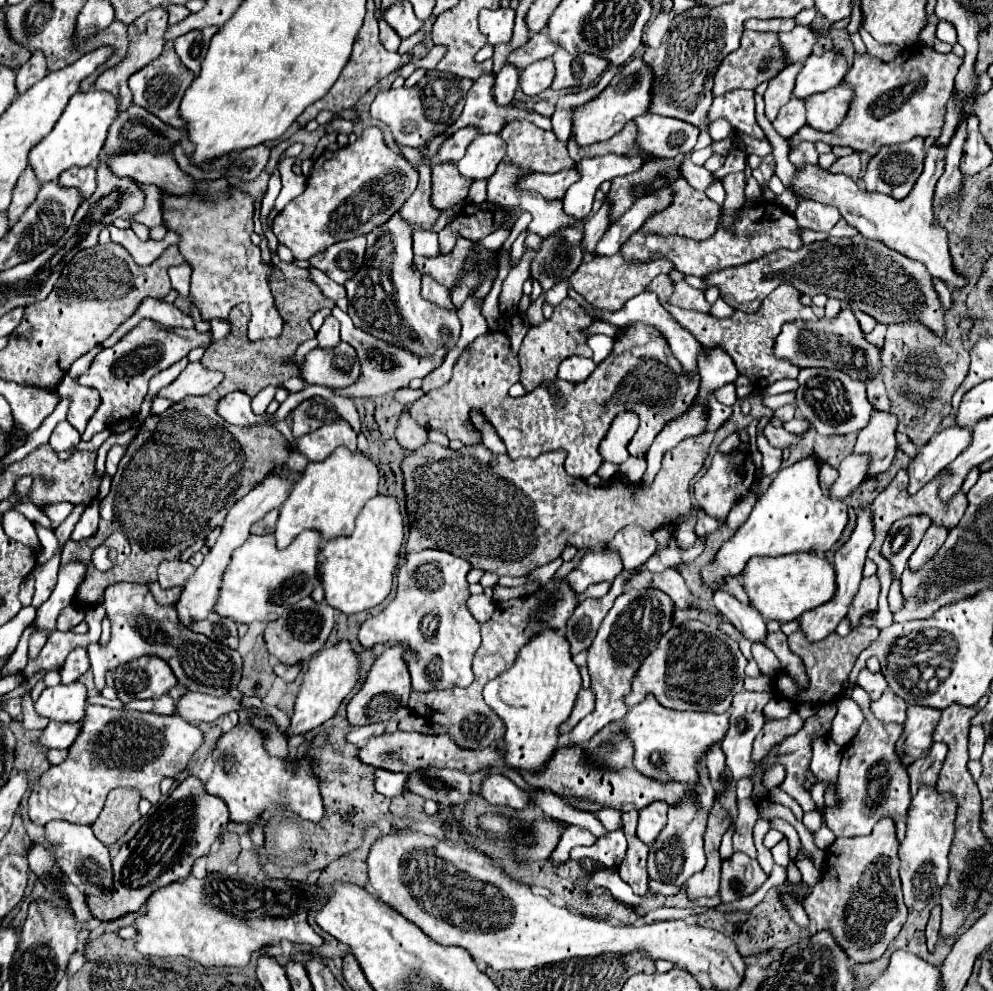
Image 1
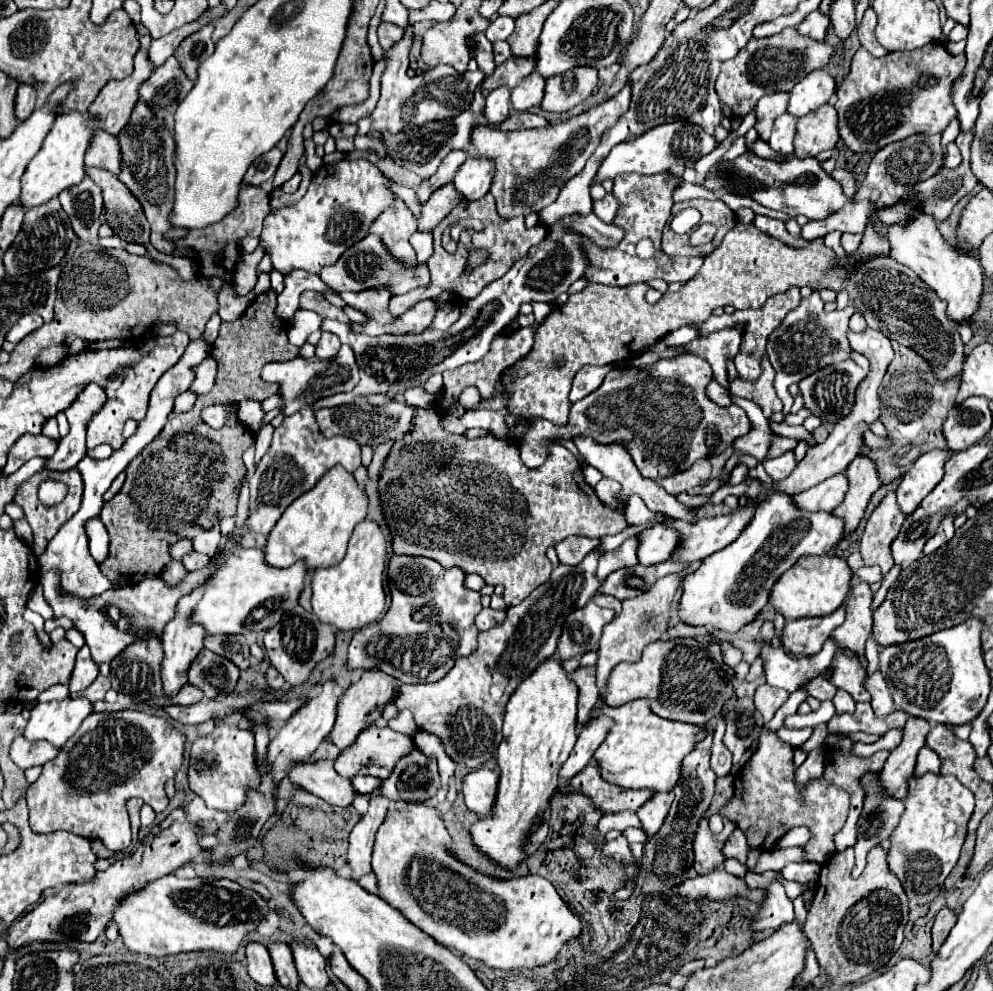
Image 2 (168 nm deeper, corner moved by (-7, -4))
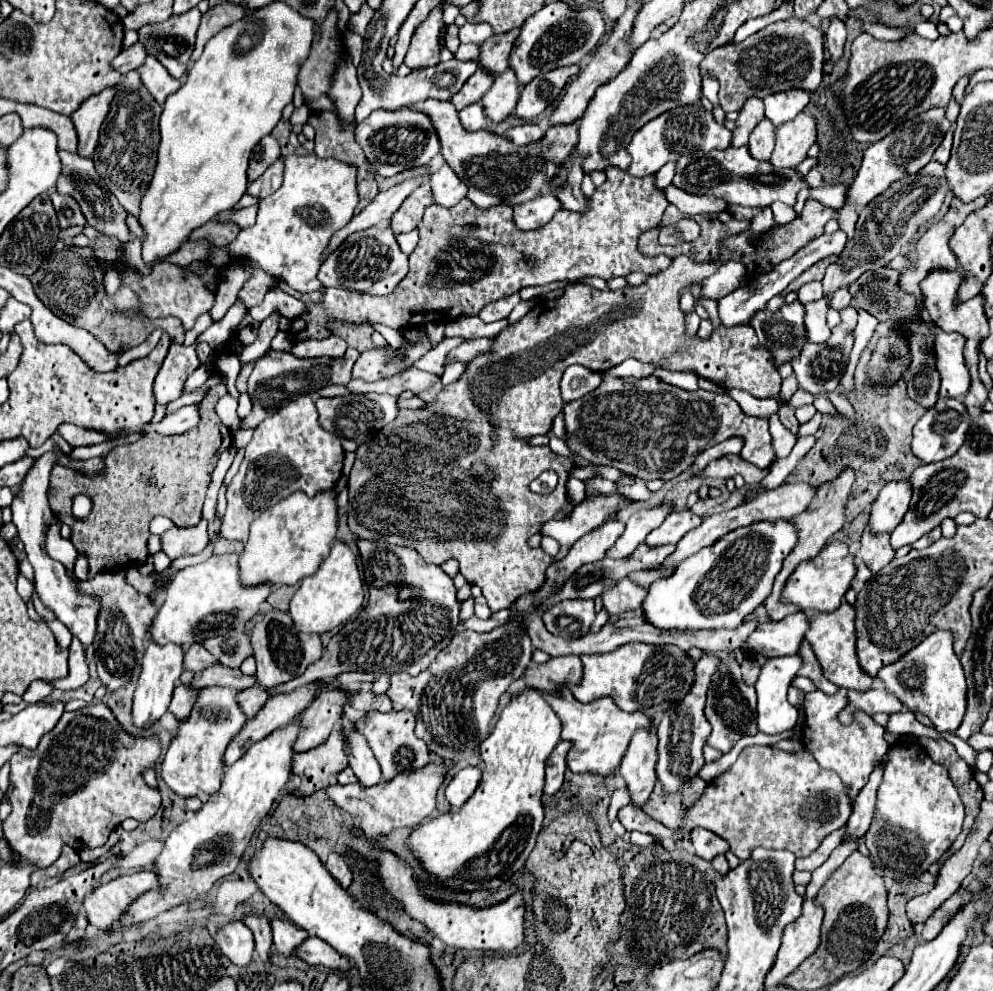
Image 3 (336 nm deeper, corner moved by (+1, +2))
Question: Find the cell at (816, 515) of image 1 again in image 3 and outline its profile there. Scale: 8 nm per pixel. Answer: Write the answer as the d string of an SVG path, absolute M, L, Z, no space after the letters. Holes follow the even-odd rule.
M762 520L762 522L754 522L754 524L750 524L750 526L742 526L742 528L736 528L734 532L730 532L730 534L726 534L726 536L722 536L720 540L716 540L714 544L710 544L710 546L706 546L706 548L702 548L698 554L694 554L694 556L690 556L690 558L686 558L676 570L674 570L674 574L672 576L668 576L668 578L660 578L660 580L656 580L656 582L652 582L650 584L650 590L648 590L648 596L646 596L646 600L644 600L644 604L642 604L642 608L644 608L644 616L646 616L646 620L650 622L650 624L654 624L656 628L680 628L680 630L716 630L716 628L738 628L738 624L742 624L744 622L744 618L746 616L750 616L768 596L770 596L770 590L772 590L772 584L774 584L774 578L776 578L776 574L782 570L782 562L784 562L784 558L786 558L786 554L790 554L790 550L794 550L794 546L796 546L796 542L798 542L798 528L790 522L790 520L776 520L774 524L770 524L768 520Z

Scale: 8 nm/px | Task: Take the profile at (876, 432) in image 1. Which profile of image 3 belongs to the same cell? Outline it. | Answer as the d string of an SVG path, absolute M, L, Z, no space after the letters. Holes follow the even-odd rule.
M844 468L838 478L834 478L832 482L824 482L820 488L818 488L818 496L814 498L814 502L810 504L810 508L804 512L804 514L798 514L792 518L792 522L798 526L800 530L800 538L798 538L798 546L792 550L792 554L784 560L784 568L782 572L776 576L773 584L770 596L765 600L764 605L766 607L770 620L780 621L783 617L794 614L800 609L793 604L784 604L781 601L781 593L786 583L786 578L789 578L790 574L794 572L794 568L802 562L802 560L810 560L814 558L828 542L828 538L832 534L836 534L844 524L846 524L846 502L848 502L848 496L850 496L850 486L854 484L854 470L850 468Z

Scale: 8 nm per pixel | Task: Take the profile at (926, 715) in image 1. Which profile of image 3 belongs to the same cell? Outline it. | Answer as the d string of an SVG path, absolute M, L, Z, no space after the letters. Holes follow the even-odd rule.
M886 758L882 760L882 764L878 764L874 768L874 772L870 774L868 784L860 790L856 802L854 802L854 810L848 818L848 830L846 836L864 836L866 830L870 828L870 822L874 820L874 806L876 806L876 794L878 794L878 786L882 784L882 770L884 770Z

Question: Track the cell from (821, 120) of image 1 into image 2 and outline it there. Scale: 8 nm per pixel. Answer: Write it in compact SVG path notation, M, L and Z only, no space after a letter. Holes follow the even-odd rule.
M830 104L816 108L810 116L802 116L796 122L796 138L794 138L794 156L808 158L818 152L832 150L838 142L836 128L836 110Z

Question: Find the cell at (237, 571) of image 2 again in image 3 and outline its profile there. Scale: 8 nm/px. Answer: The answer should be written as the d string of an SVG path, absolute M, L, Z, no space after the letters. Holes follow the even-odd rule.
M220 554L208 558L204 564L188 566L178 570L178 574L166 586L166 600L160 606L160 614L152 620L150 638L158 644L180 644L182 648L192 646L194 642L204 642L212 636L222 636L228 630L252 620L260 606L268 600L272 588L268 584L242 586L238 574L240 554Z

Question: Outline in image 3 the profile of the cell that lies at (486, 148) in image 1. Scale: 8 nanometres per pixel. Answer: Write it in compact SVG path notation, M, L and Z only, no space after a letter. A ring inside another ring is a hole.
M446 164L430 176L430 184L434 192L434 202L444 208L458 204L468 194L468 186Z

